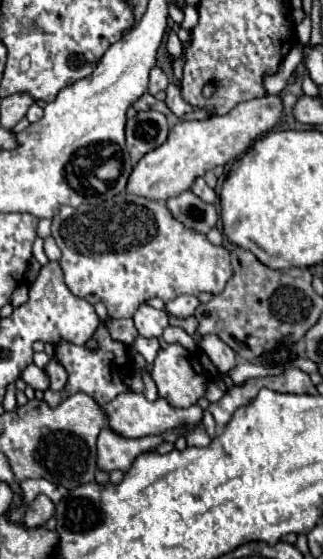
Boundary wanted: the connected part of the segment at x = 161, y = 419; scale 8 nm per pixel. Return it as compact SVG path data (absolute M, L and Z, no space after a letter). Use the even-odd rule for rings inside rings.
M120 393L114 401L104 405L108 413L108 425L116 433L122 433L122 437L146 437L146 435L162 435L166 431L172 431L176 427L184 427L186 433L194 431L204 417L204 411L200 405L190 405L186 409L172 407L166 399L148 401L142 393Z

